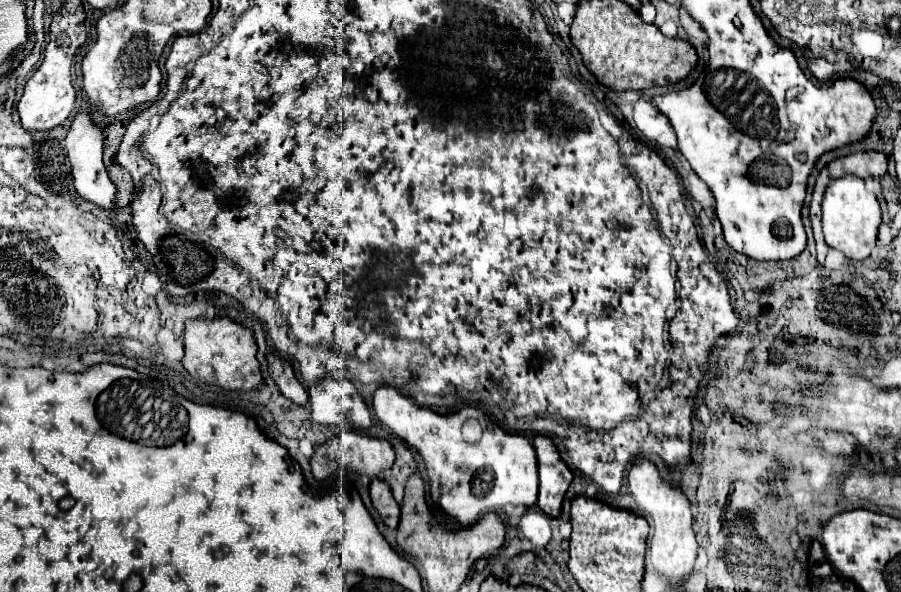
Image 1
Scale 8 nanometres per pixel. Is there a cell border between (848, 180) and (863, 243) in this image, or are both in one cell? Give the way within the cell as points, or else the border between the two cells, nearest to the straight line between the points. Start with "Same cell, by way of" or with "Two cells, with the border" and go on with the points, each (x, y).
Same cell, by way of (855, 212)

